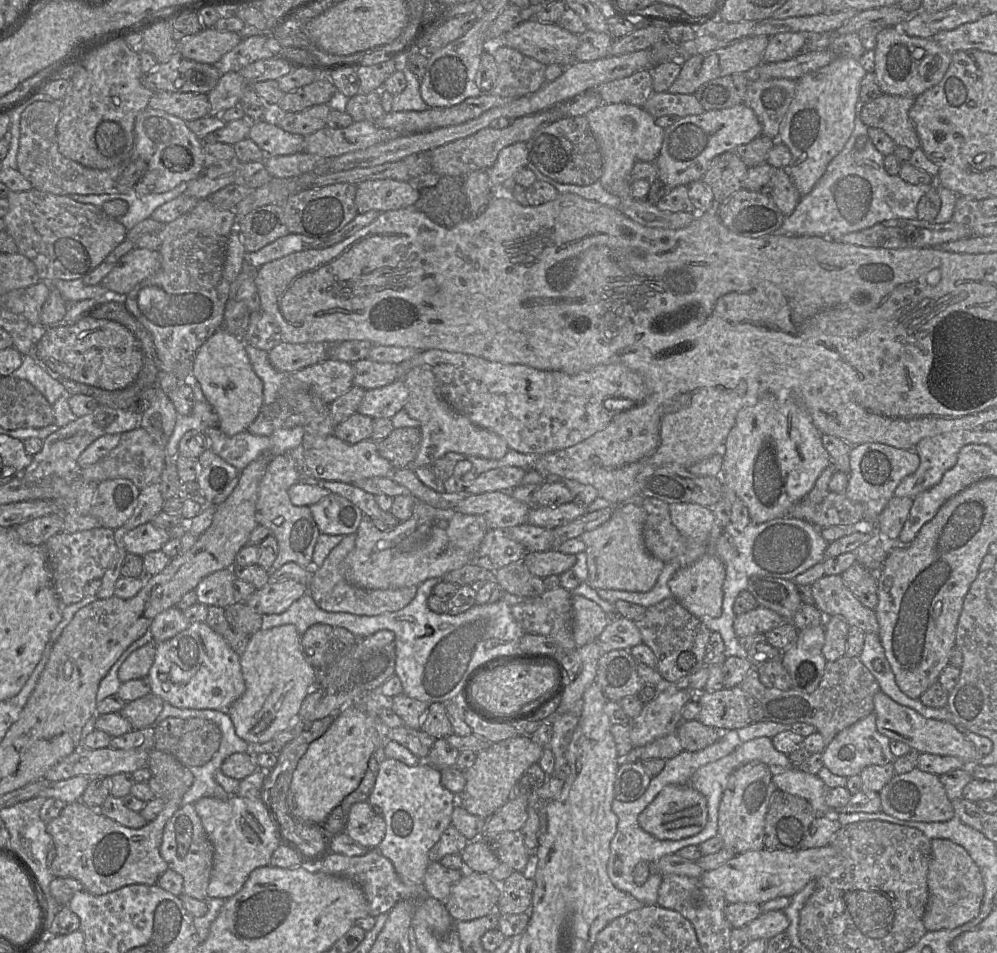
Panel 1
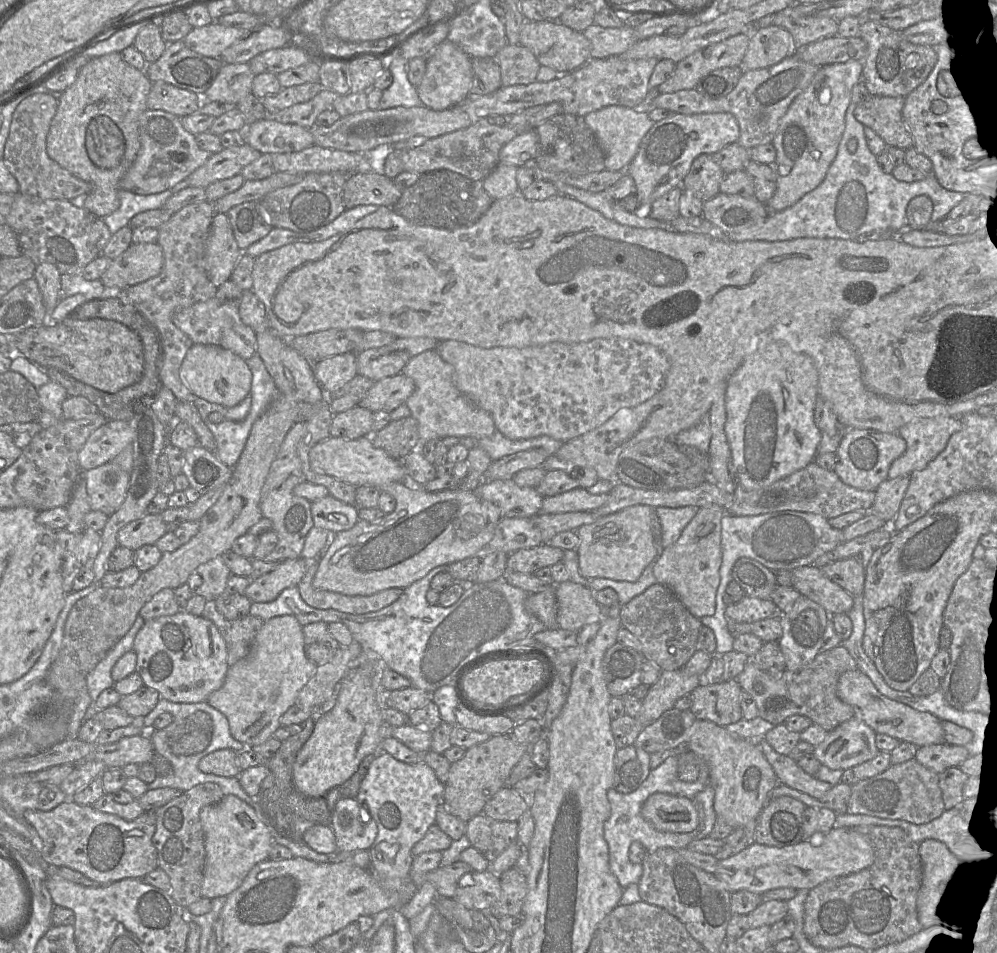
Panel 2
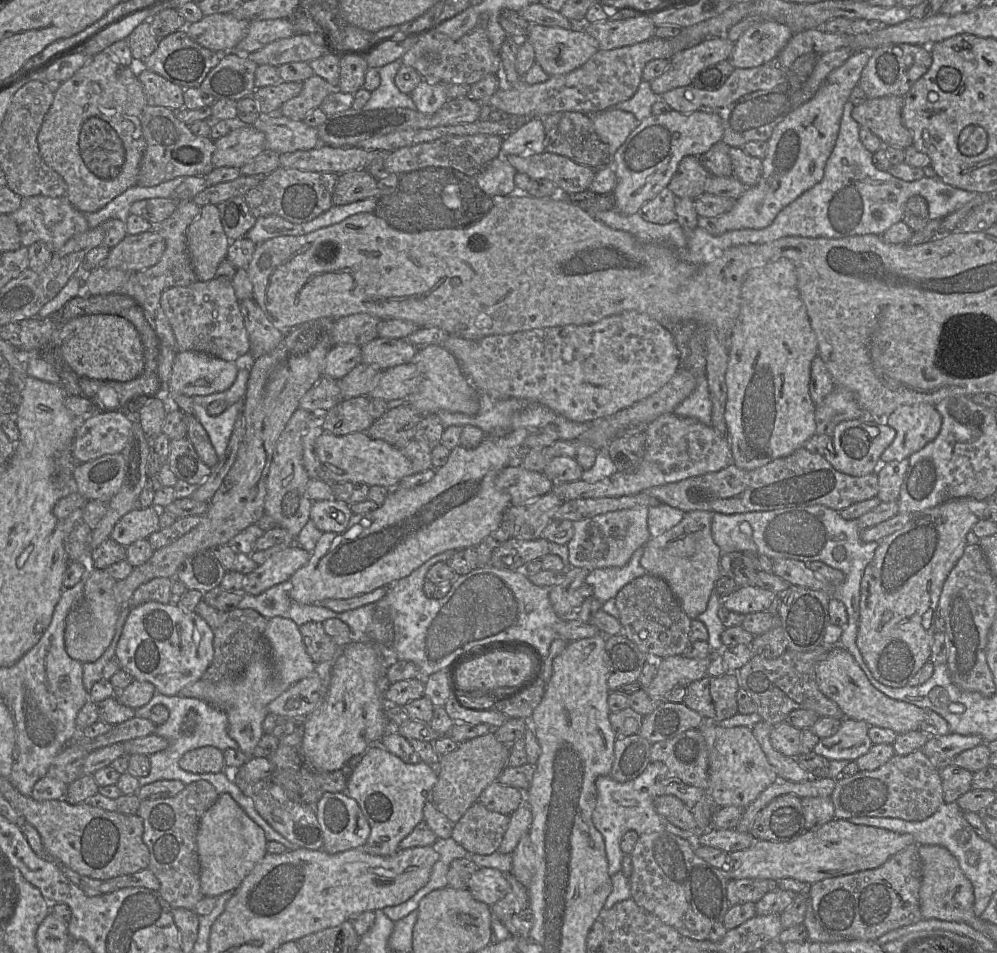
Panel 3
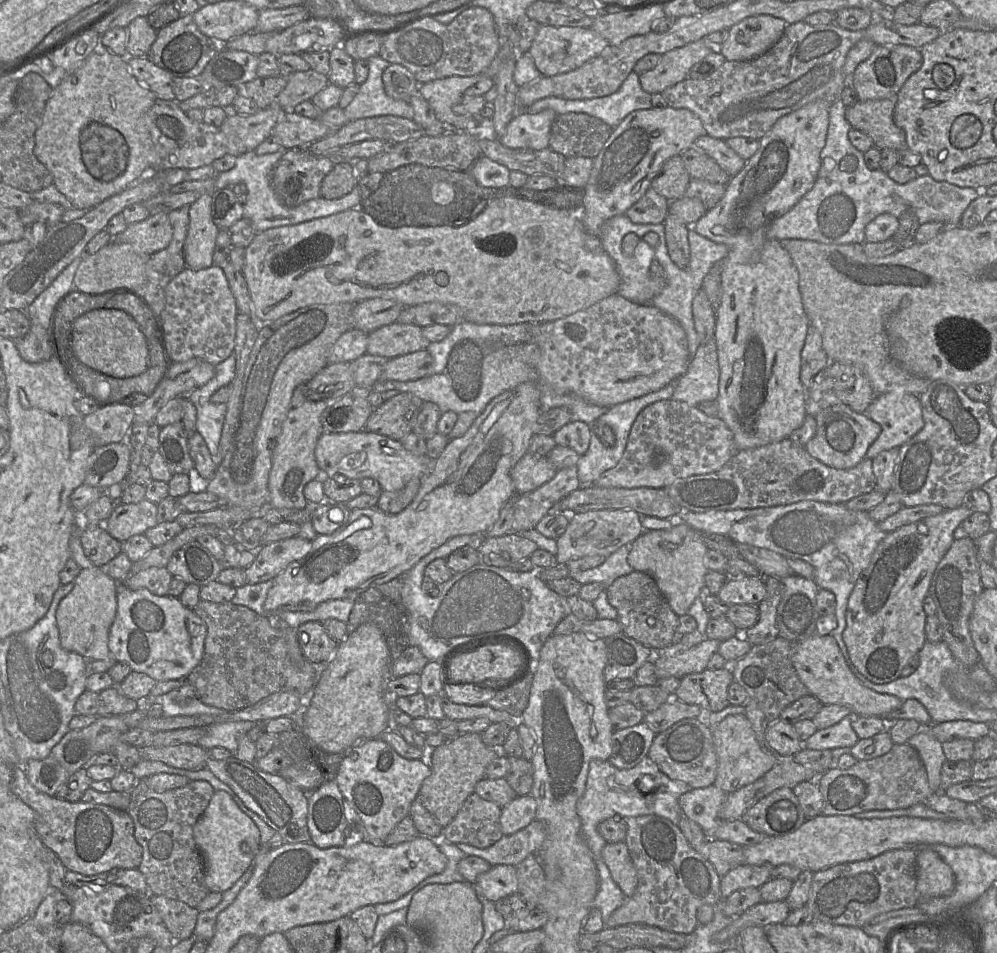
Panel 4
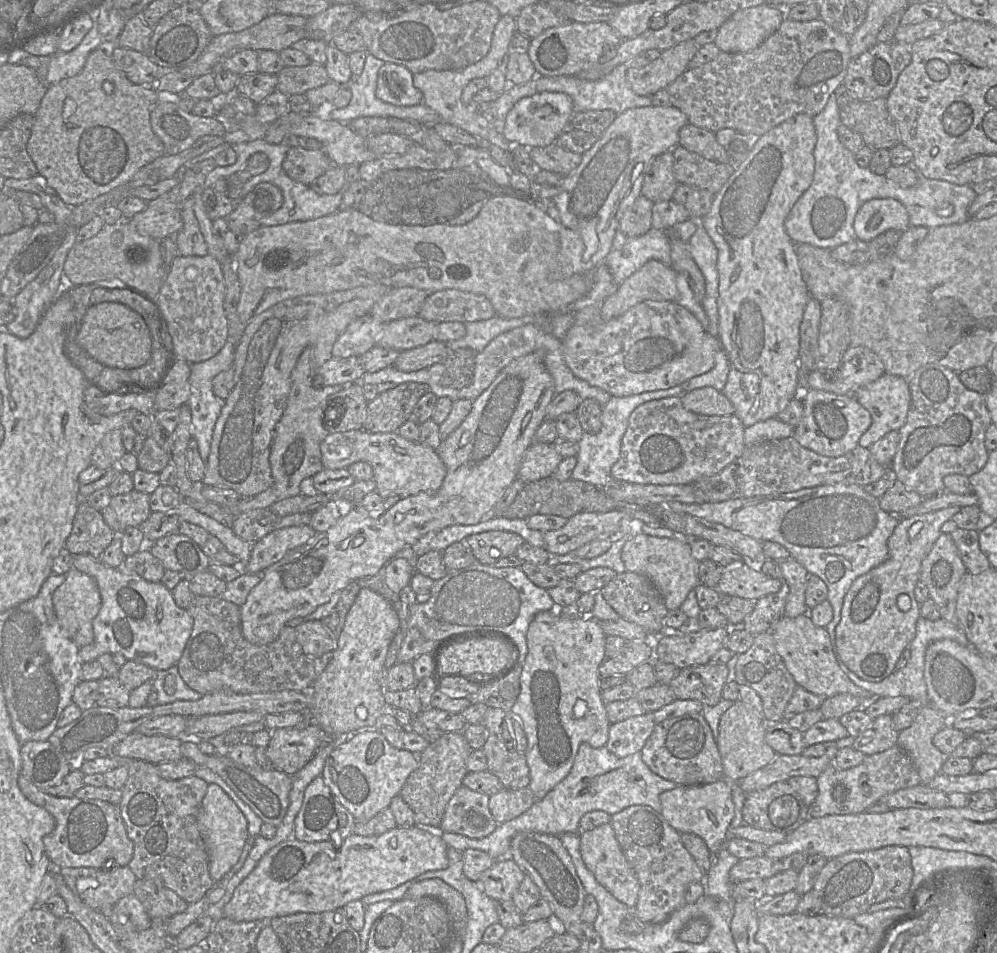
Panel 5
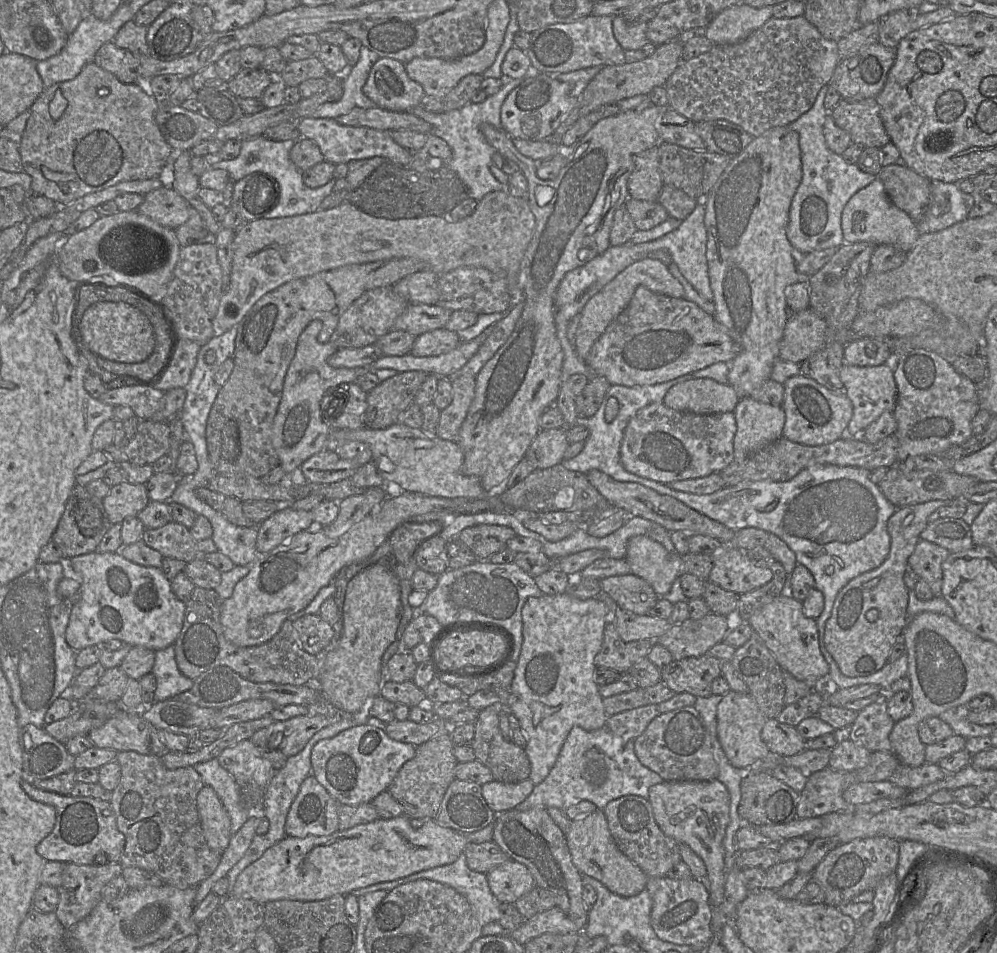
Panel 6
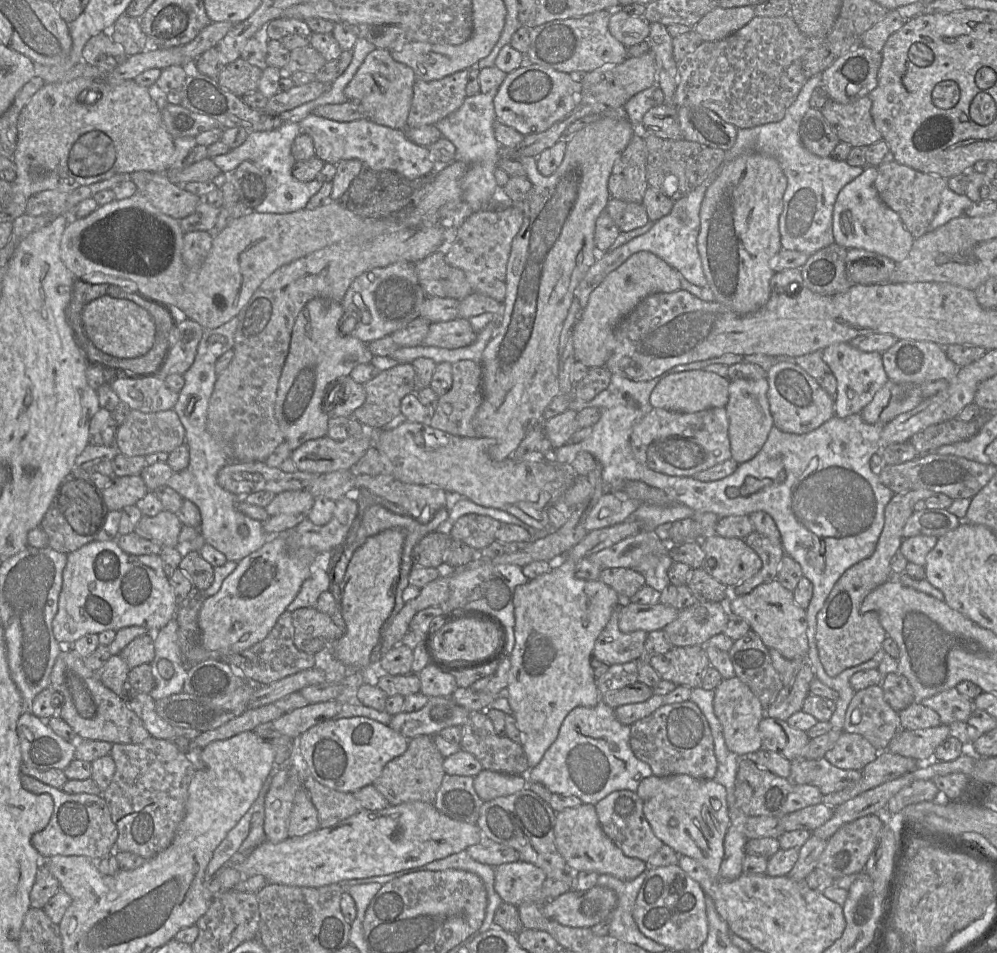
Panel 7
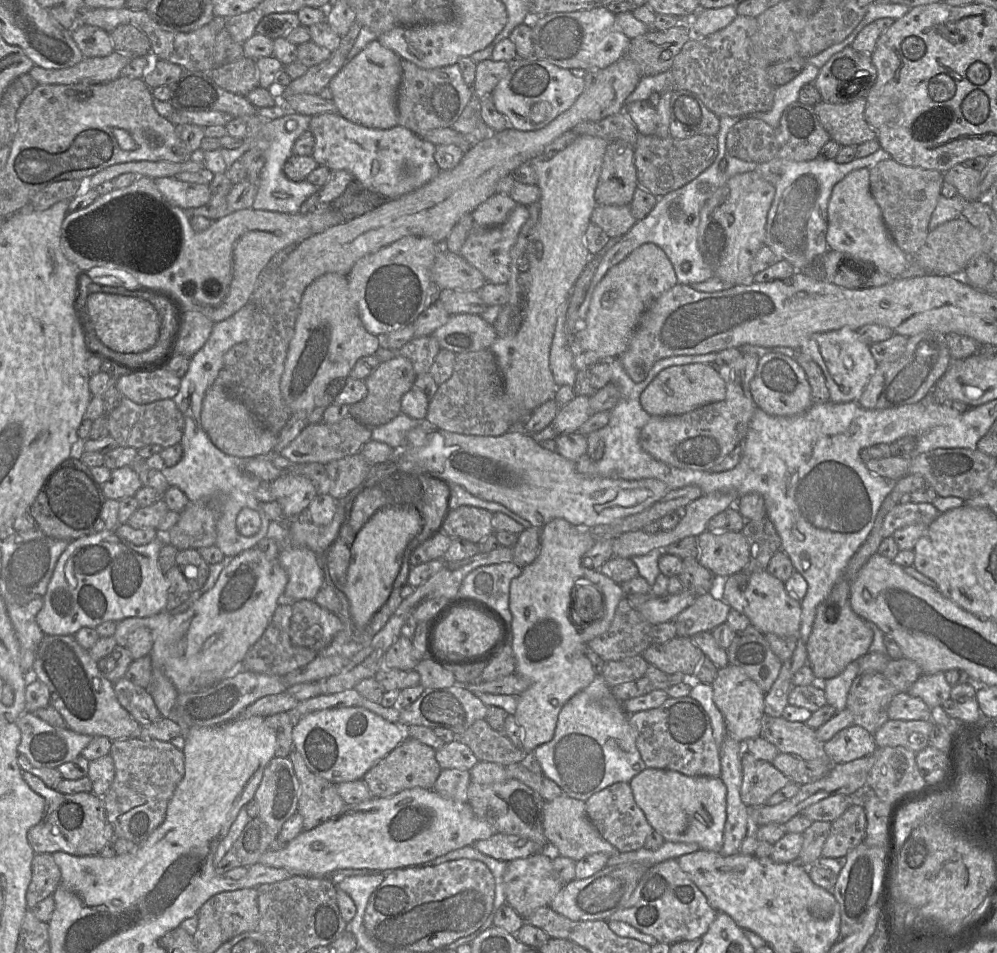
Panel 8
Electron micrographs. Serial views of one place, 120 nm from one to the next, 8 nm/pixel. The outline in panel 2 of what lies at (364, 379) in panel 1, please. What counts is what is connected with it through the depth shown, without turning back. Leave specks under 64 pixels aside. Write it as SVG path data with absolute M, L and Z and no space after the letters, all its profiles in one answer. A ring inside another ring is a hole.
M387 346L357 353L357 374L376 382L401 373L408 359L387 351Z

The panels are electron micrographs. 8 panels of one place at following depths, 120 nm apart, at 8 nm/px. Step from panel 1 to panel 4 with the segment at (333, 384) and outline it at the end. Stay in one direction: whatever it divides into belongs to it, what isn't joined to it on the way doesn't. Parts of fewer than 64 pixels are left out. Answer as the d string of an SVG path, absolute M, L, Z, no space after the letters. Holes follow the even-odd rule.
M351 327L336 341L328 356L328 364L348 362L367 353L368 333Z

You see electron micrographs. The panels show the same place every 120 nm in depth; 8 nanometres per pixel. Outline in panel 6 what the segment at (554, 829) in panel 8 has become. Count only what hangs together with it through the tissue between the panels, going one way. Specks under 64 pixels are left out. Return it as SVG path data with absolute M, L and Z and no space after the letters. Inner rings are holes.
M597 808L584 818L572 820L565 834L572 861L581 874L603 883L611 892L631 897L646 889L648 876L617 847L608 827L603 809Z

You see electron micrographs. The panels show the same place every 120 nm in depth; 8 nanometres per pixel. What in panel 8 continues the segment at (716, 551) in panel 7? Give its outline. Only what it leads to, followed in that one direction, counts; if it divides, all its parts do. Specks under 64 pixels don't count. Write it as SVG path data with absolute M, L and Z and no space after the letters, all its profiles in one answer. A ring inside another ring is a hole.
M706 530L697 542L697 561L713 575L729 577L742 572L749 563L749 544L742 532Z

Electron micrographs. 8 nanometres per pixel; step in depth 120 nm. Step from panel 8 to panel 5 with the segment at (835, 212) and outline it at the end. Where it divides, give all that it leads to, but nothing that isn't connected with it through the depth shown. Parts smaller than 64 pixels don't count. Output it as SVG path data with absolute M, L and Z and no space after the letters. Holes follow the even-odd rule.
M876 198L865 202L853 223L856 239L867 243L887 231L904 231L909 226L907 209L894 198Z

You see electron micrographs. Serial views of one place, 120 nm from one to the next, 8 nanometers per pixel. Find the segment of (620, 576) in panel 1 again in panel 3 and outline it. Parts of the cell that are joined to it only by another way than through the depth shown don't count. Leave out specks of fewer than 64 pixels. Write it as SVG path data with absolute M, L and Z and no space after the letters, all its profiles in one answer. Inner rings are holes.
M640 506L573 522L574 534L567 543L570 566L583 568L589 572L595 569L625 566L633 553L638 548L644 547L650 539L648 512L648 507Z

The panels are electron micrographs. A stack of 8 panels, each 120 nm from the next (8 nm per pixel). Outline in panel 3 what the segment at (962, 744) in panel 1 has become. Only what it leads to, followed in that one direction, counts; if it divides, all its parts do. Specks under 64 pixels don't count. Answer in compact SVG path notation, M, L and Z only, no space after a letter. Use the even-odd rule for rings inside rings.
M834 646L816 666L819 690L842 710L844 717L866 722L869 726L891 729L897 734L919 730L925 710L892 699L878 691L867 679L854 658L842 646Z

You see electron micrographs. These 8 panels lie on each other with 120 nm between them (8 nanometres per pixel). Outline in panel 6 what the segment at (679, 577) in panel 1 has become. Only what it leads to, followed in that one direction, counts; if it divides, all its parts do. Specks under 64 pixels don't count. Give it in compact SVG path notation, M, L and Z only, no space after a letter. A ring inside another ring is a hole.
M638 535L628 541L625 559L630 566L631 574L647 581L659 597L668 594L673 583L684 573L682 556L668 552L663 545L647 535Z

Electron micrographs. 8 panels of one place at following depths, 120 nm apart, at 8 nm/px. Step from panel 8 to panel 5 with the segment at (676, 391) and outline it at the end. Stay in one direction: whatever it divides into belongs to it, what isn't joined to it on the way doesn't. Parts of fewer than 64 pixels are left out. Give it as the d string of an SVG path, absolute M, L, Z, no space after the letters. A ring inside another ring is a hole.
M712 387L694 389L681 397L683 407L702 416L730 416L735 409L724 393Z

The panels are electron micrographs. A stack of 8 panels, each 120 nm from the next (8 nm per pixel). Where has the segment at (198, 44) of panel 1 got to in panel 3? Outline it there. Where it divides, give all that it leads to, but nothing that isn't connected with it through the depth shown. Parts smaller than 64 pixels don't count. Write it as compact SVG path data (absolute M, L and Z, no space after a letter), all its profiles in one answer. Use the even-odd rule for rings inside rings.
M232 13L204 15L203 18L187 24L185 32L199 45L225 53L234 51L249 29L250 22L239 20Z

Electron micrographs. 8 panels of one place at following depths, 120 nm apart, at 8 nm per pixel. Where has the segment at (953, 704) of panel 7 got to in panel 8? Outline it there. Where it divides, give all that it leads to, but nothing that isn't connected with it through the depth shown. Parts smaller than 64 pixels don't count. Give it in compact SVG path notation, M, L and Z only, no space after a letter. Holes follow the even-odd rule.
M943 672L935 674L921 674L909 688L907 693L918 697L930 708L941 706L950 698L952 686L945 679Z

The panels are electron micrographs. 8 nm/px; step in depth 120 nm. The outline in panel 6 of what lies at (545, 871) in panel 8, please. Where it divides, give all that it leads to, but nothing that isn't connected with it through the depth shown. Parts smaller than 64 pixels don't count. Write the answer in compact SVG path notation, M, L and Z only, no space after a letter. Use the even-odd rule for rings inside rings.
M512 859L496 866L486 875L490 890L500 903L515 904L536 887L529 869Z

